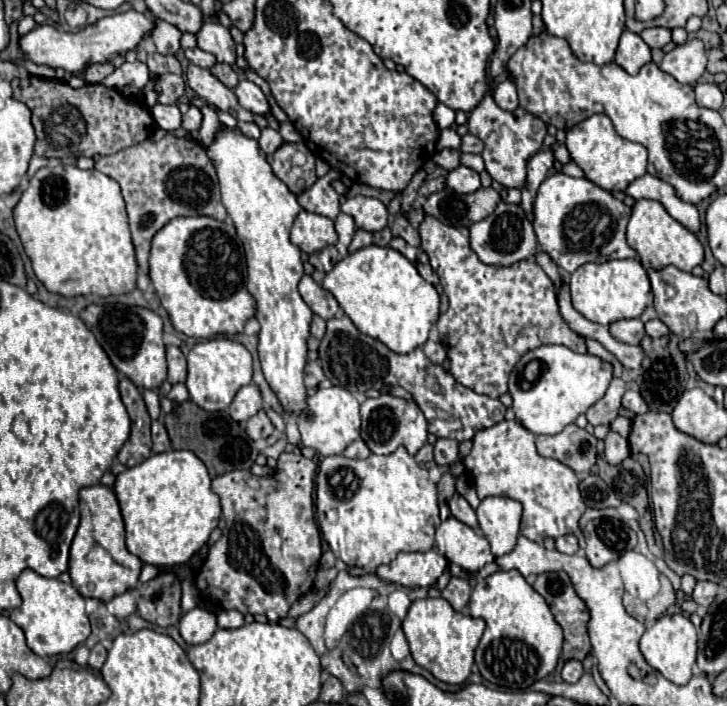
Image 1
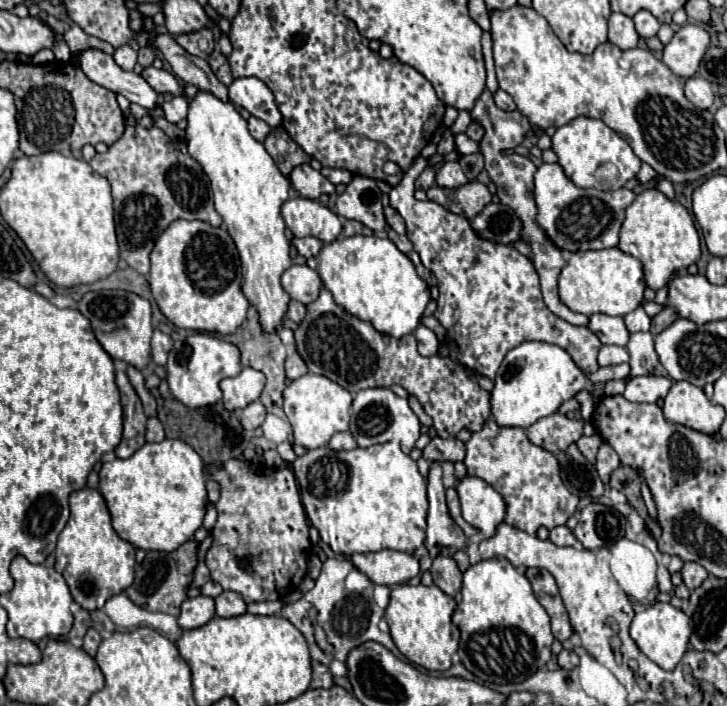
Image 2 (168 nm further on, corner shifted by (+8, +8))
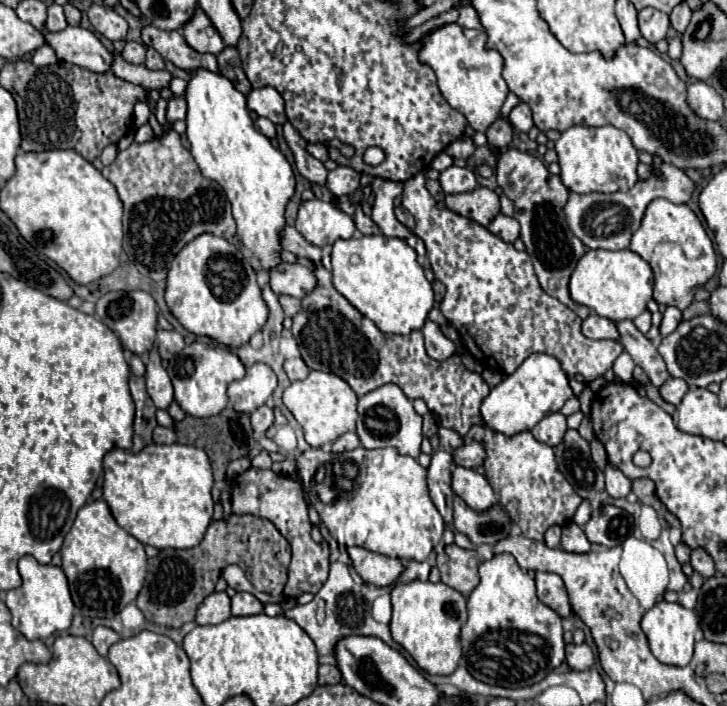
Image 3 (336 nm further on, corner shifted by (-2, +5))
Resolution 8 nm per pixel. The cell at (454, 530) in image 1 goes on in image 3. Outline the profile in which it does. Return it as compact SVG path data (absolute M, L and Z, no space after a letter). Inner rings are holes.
M442 448L432 452L432 462L428 466L428 490L432 502L436 504L446 524L452 524L452 498L454 498L450 488L452 468L454 468L452 452Z

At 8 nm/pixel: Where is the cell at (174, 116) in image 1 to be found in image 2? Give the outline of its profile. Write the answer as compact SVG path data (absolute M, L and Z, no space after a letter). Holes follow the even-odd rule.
M90 49L80 55L80 69L84 69L88 79L114 93L122 93L130 103L138 103L148 111L158 107L158 93L140 75L122 71L112 55Z

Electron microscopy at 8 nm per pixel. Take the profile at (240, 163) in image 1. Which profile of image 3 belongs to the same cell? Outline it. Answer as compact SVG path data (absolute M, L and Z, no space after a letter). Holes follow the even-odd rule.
M196 68L188 80L184 100L188 104L186 138L202 176L218 182L226 192L244 248L260 258L262 268L268 270L276 266L280 230L286 222L284 208L296 186L292 166L284 154L254 128L246 108L246 96L240 94L226 76Z

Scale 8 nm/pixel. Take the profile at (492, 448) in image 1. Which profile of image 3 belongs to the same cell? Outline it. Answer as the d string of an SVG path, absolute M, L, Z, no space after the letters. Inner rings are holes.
M488 430L484 438L484 448L486 448L486 478L498 496L498 502L506 506L514 522L520 526L522 534L526 538L544 540L544 532L554 526L554 524L568 524L580 506L582 498L574 492L570 482L560 474L556 460L554 460L554 450L538 442L530 432L520 432L514 436L504 436Z

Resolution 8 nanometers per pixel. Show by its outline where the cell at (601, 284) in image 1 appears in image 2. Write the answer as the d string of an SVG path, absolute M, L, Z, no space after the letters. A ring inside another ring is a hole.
M618 247L600 249L600 251L578 251L570 255L568 263L560 273L562 303L568 309L576 313L584 313L588 317L594 313L624 317L626 313L634 311L642 303L645 289L642 263L622 253Z

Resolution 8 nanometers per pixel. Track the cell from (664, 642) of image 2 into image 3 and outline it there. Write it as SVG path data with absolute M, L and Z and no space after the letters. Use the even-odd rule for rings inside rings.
M666 600L654 604L642 618L642 630L648 636L650 650L652 654L672 666L686 666L694 654L694 634L698 630L698 620L696 614L680 604L670 604Z

